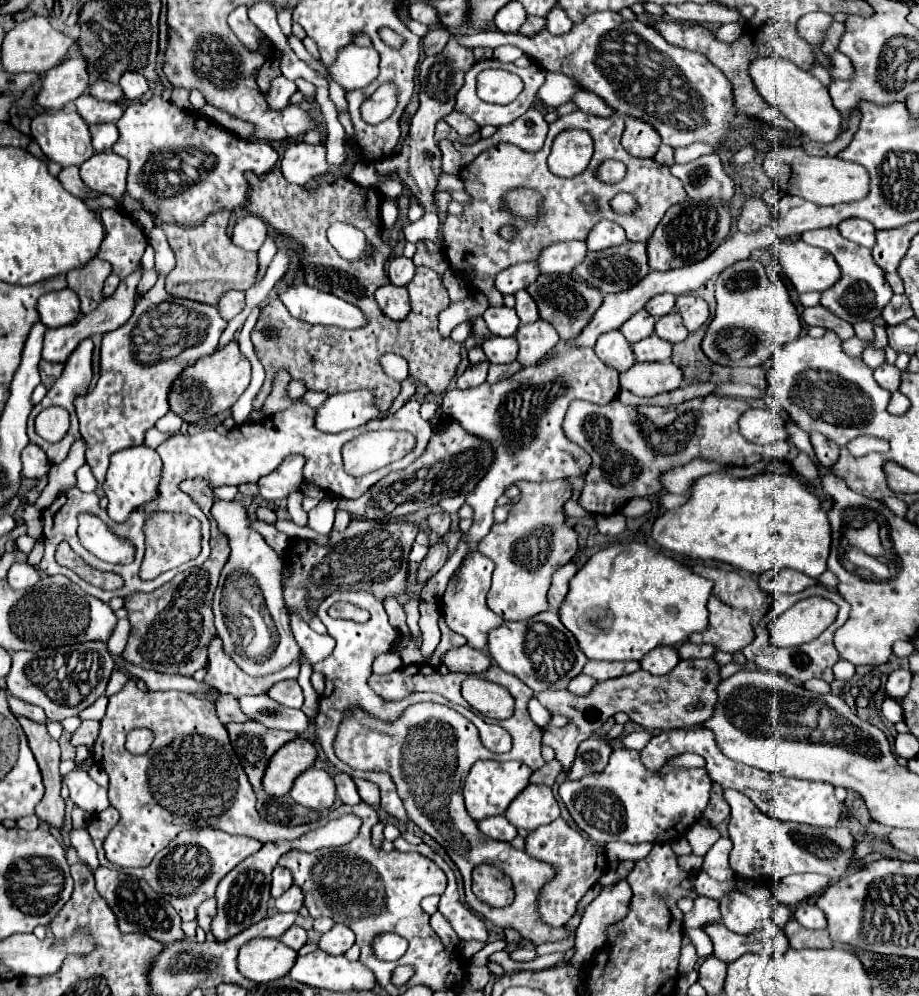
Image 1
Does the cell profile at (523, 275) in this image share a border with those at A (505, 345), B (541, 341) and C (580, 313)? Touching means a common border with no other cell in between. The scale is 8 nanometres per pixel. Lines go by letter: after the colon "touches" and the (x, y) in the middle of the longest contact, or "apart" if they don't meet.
A: apart
B: apart
C: touches (534, 281)

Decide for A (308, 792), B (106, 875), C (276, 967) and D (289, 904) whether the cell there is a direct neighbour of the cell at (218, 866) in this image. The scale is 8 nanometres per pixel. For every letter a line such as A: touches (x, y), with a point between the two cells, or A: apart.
A: apart
B: touches (158, 895)
C: apart
D: apart

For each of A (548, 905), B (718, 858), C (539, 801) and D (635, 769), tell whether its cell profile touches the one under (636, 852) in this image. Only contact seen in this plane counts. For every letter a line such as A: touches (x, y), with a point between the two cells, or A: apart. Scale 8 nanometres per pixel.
A: touches (606, 855)
B: apart
C: apart
D: touches (629, 843)

